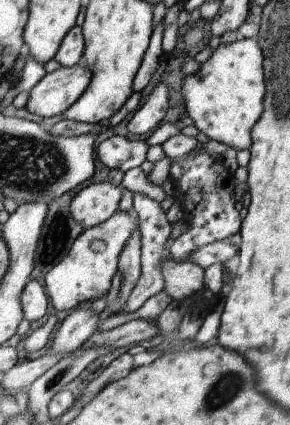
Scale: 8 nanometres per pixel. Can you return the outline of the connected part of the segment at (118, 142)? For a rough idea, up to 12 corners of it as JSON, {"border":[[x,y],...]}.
{"border":[[119,135],[95,149],[99,162],[125,173],[145,161],[147,143]]}

